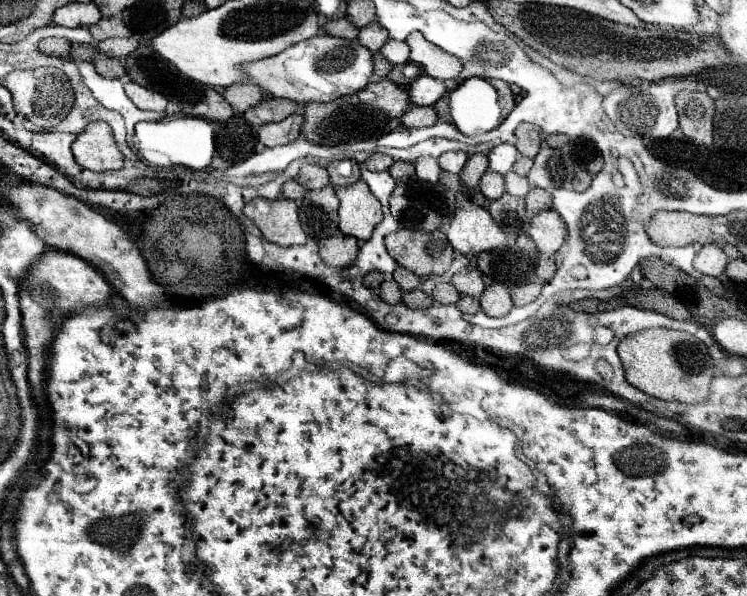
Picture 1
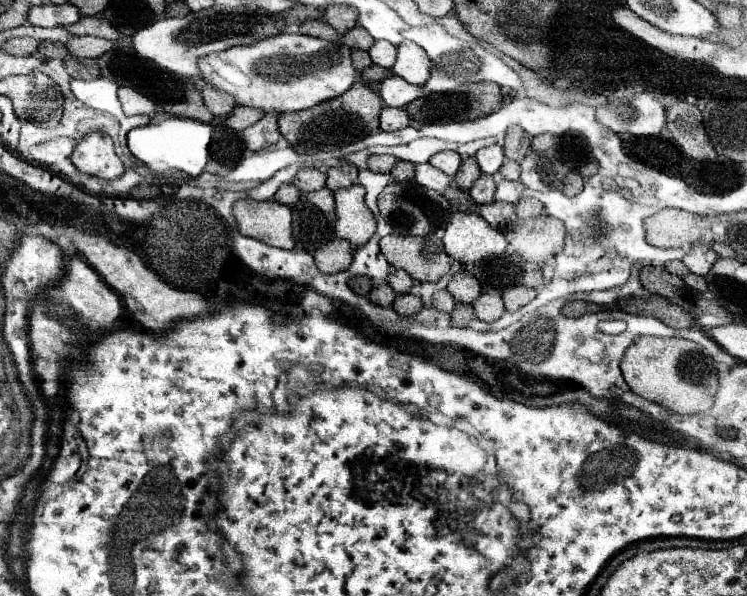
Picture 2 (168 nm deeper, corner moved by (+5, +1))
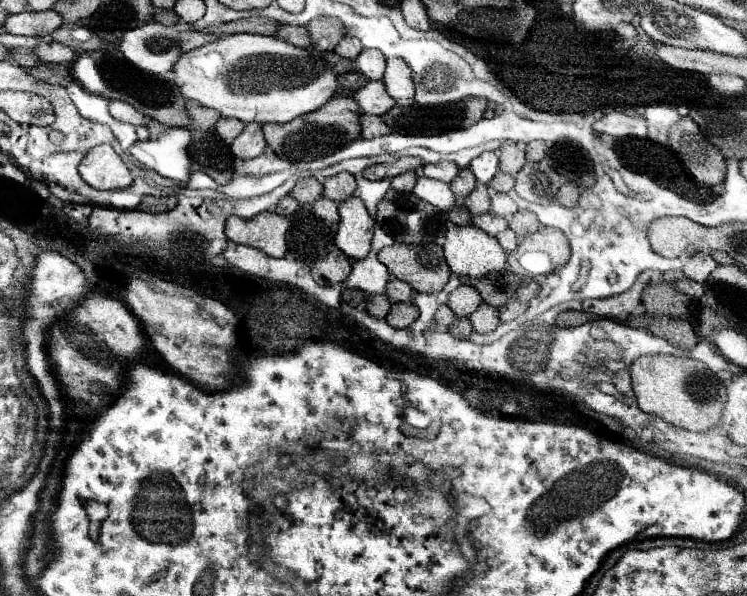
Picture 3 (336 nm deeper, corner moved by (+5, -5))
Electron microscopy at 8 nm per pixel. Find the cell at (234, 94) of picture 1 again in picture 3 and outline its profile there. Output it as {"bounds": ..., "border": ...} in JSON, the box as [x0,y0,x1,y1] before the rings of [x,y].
{"bounds":[186,100,220,128],"border":[[[192,100],[186,102],[186,108],[188,108],[190,118],[204,128],[214,128],[214,124],[220,120],[220,116],[218,116],[218,112],[214,112],[214,108],[202,108],[202,104],[194,104]]]}

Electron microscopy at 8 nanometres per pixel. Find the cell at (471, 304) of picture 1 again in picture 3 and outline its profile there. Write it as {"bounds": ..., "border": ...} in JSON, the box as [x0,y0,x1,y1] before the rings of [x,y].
{"bounds":[450,318,472,338],"border":[[[456,318],[452,324],[450,324],[450,334],[456,336],[456,338],[468,338],[470,332],[472,332],[472,324],[468,318]]]}

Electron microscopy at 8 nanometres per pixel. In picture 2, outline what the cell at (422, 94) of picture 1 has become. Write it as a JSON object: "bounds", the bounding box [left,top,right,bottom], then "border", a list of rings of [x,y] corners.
{"bounds":[376,76,422,108],"border":[[[388,76],[386,80],[382,80],[376,92],[380,94],[382,104],[392,108],[402,108],[422,94],[418,86],[410,86],[408,82],[402,82],[402,78],[398,76]]]}

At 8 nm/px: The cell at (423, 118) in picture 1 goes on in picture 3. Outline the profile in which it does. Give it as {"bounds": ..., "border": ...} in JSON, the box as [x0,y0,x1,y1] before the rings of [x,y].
{"bounds":[360,114,392,138],"border":[[[364,114],[364,116],[360,116],[360,124],[362,124],[362,138],[376,138],[376,136],[384,136],[384,134],[392,132],[380,116]]]}

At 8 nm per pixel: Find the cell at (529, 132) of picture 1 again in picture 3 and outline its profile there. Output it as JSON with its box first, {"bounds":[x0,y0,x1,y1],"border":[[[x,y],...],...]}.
{"bounds":[498,142,526,176],"border":[[[504,142],[502,148],[498,150],[498,158],[500,158],[500,170],[512,176],[516,176],[520,168],[526,164],[524,150],[520,150],[514,142]]]}

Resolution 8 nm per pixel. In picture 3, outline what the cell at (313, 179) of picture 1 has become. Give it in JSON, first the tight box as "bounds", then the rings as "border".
{"bounds":[290,176,324,204],"border":[[[310,176],[310,178],[300,178],[290,194],[302,204],[310,204],[322,196],[322,190],[324,190],[324,186],[316,178]]]}

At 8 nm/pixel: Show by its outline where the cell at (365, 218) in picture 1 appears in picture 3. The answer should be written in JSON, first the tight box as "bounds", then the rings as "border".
{"bounds":[336,196,374,260],"border":[[[350,196],[348,200],[340,202],[338,208],[340,224],[336,232],[336,246],[354,260],[364,258],[370,252],[374,220],[366,212],[362,200],[356,196]]]}

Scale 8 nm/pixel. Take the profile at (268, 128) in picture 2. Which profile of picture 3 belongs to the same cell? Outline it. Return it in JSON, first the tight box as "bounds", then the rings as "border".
{"bounds":[232,124,266,160],"border":[[[246,124],[244,132],[232,142],[232,152],[234,156],[248,160],[248,158],[256,158],[264,152],[266,148],[266,138],[262,136],[262,126],[260,124]]]}

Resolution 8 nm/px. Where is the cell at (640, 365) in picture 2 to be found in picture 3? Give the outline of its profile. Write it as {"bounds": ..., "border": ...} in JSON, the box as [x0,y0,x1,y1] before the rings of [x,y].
{"bounds":[630,356,726,432],"border":[[[640,356],[630,366],[632,390],[636,394],[638,406],[672,426],[686,428],[690,432],[704,432],[718,424],[722,408],[726,402],[726,388],[714,372],[706,368],[704,362],[674,358],[674,356]]]}

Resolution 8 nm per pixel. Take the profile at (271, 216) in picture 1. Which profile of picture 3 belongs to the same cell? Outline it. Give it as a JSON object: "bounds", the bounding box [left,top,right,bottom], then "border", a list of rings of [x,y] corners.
{"bounds":[226,212,290,258],"border":[[[262,212],[256,214],[254,218],[240,218],[240,216],[228,216],[226,220],[226,236],[236,242],[236,244],[246,244],[246,246],[254,246],[274,258],[282,258],[286,254],[286,232],[288,232],[290,222],[284,216],[278,216],[276,212]]]}

